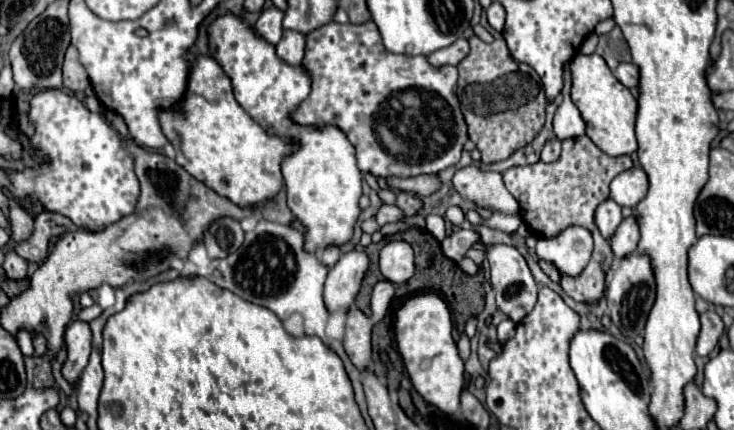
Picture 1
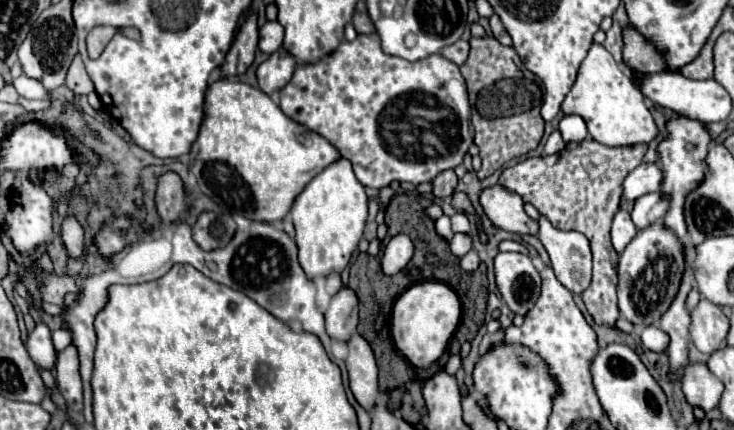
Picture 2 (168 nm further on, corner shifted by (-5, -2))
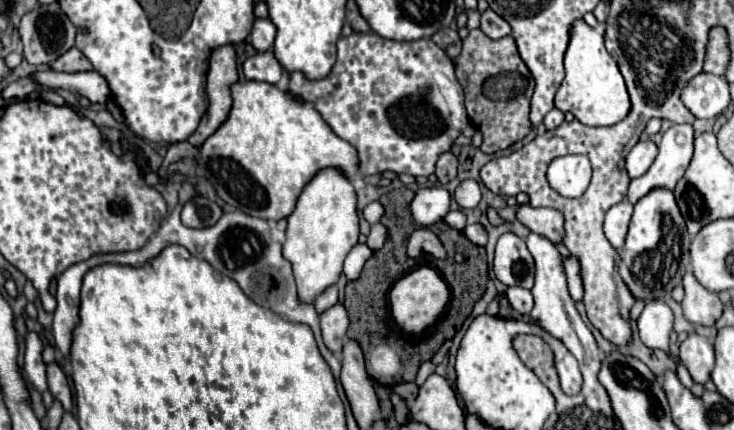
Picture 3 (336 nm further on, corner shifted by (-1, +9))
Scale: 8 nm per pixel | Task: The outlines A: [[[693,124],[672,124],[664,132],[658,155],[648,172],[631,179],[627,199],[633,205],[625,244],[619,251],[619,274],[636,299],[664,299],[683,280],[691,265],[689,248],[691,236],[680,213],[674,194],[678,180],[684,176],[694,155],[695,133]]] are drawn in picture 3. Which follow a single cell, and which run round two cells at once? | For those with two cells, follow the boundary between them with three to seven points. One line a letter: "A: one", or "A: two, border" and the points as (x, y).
A: two, border (673, 190), (663, 186), (653, 187), (632, 204)

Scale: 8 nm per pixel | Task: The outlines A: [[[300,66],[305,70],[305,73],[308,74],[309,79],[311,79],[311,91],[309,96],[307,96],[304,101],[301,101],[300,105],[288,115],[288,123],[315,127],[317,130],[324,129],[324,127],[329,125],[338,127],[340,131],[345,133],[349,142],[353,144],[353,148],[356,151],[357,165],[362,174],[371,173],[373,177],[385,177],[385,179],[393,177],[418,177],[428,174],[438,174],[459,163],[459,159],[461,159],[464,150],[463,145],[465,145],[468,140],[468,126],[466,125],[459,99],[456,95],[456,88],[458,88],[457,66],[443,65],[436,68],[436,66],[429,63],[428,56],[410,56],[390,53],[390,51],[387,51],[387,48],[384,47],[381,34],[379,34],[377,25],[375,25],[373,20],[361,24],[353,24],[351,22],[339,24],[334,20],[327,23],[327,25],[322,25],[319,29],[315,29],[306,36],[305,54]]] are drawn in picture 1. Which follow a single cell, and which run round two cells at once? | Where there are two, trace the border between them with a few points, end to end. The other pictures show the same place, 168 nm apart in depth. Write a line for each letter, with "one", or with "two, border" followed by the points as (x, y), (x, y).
A: one

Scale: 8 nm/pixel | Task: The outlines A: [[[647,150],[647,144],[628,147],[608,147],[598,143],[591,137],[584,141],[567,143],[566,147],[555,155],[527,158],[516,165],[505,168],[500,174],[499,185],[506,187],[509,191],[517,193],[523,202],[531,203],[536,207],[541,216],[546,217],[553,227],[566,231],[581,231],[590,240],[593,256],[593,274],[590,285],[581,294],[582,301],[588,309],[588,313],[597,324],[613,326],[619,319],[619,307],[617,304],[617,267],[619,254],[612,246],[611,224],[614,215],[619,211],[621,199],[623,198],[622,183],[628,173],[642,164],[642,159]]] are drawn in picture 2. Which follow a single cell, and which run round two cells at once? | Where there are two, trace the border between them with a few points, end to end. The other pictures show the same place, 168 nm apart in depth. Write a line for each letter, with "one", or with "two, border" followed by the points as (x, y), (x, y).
A: one

